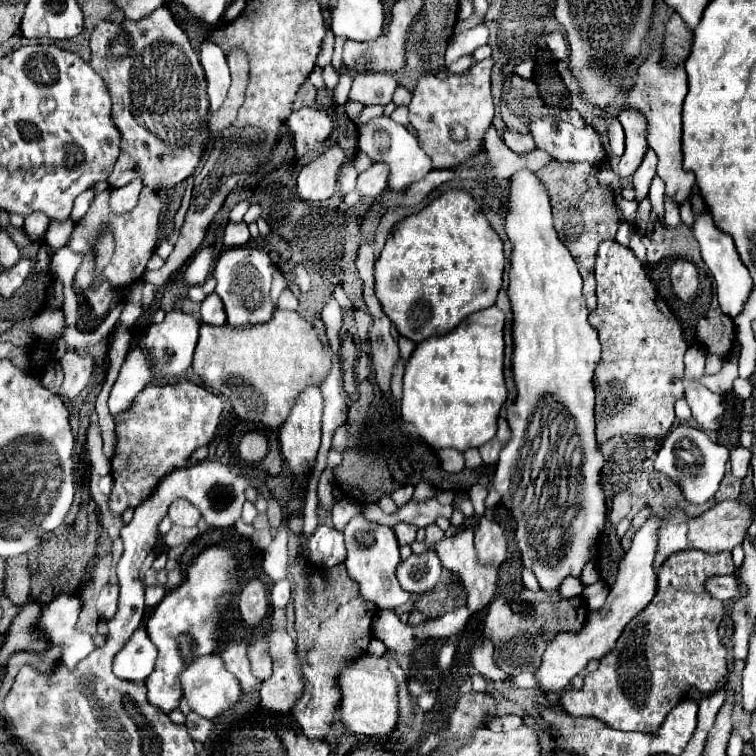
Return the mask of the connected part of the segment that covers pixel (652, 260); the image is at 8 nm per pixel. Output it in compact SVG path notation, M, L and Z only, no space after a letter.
M685 224L675 230L667 228L665 240L659 246L655 246L649 238L643 238L643 244L647 248L647 262L649 264L657 264L667 258L683 258L683 260L693 262L699 268L705 268L705 262L699 252L699 244L697 244L693 232Z

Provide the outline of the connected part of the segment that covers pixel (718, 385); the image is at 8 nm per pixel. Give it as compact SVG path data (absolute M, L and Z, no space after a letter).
M731 354L719 373L703 376L700 383L712 392L725 394L731 390L735 378L737 378L737 354Z

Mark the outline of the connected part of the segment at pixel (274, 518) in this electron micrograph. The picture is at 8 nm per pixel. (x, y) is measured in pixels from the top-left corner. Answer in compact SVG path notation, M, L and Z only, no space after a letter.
M271 500L271 502L267 502L267 504L269 504L269 508L267 508L269 524L271 524L273 528L277 528L277 526L281 524L281 506L279 506L277 500Z

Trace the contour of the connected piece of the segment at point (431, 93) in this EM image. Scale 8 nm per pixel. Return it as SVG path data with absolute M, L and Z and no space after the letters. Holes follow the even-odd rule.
M481 60L465 74L449 74L447 78L431 74L419 80L409 104L409 122L419 132L419 144L433 160L433 168L455 168L483 144L483 136L493 120L491 68L493 60ZM453 124L463 124L467 128L469 138L465 142L457 144L449 138Z

